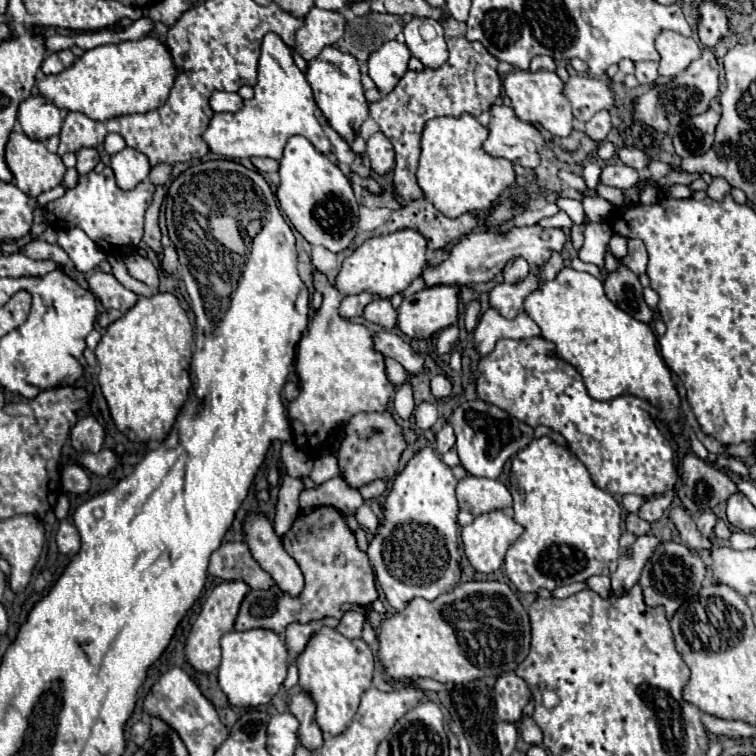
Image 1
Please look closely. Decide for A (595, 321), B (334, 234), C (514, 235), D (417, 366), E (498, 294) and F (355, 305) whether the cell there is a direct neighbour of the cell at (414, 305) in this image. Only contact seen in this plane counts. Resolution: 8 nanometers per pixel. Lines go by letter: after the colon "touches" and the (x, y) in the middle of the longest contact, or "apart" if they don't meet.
A: apart
B: apart
C: touches (442, 285)
D: touches (402, 335)
E: apart
F: apart

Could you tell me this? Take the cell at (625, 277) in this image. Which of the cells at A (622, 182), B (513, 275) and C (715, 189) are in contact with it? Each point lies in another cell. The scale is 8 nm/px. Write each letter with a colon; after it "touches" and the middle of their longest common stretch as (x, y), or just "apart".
A: apart
B: apart
C: apart

